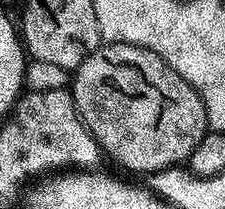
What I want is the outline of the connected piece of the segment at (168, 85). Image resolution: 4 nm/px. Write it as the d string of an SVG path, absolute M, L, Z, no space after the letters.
M103 44L73 70L72 92L78 118L98 141L99 150L134 173L153 175L161 169L173 169L189 162L192 151L196 151L196 143L200 143L208 131L204 103L198 92L180 79L180 75L176 75L160 55L144 47Z

